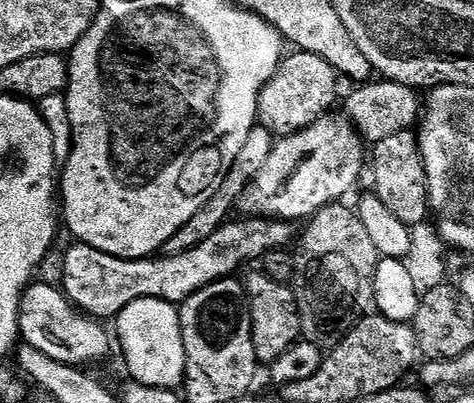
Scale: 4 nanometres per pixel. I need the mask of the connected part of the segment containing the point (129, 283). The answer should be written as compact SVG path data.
M267 216L234 219L227 219L225 224L218 227L216 234L204 238L200 246L192 246L192 250L184 250L184 254L175 256L155 254L144 260L125 260L104 254L104 250L96 250L81 242L71 243L62 260L60 287L75 308L106 322L116 318L129 303L137 299L163 299L164 302L181 306L188 297L196 294L196 290L204 290L204 286L212 282L233 277L237 273L234 271L244 267L246 260L258 260L285 244L295 243L296 228L291 221L269 220Z

